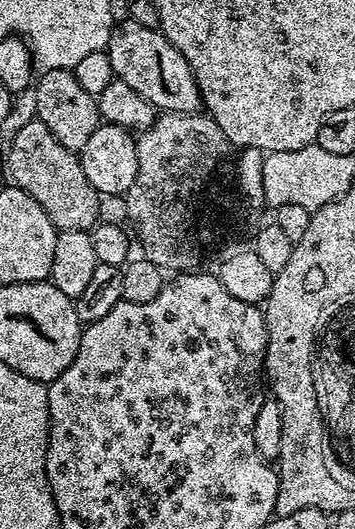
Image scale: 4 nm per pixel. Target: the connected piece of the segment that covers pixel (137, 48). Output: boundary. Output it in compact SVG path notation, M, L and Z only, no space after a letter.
M129 17L123 21L115 24L106 48L115 78L128 83L136 95L144 95L144 99L162 113L199 112L203 108L202 96L192 75L192 67L180 51L172 46L161 30L143 27Z

